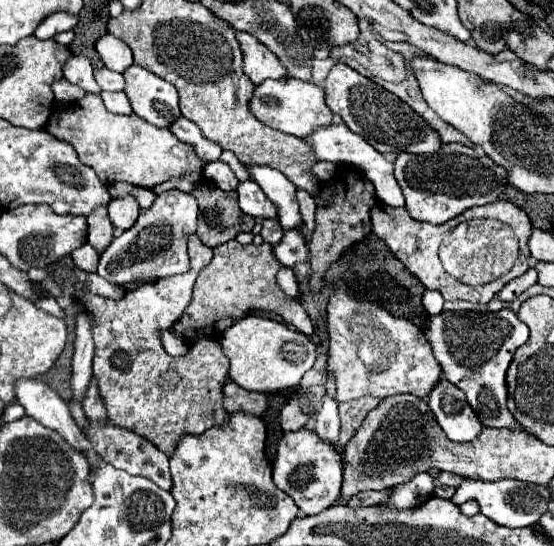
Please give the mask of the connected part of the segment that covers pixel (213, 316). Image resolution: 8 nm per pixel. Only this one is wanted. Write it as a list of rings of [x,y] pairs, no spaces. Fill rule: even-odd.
[[[230,240],[226,244],[216,246],[212,262],[198,274],[190,308],[186,308],[186,312],[174,324],[174,328],[178,332],[182,330],[188,342],[196,342],[198,338],[220,340],[222,330],[226,330],[230,324],[262,310],[262,312],[280,314],[298,332],[312,336],[314,328],[310,326],[310,318],[302,308],[302,304],[298,300],[288,300],[288,296],[276,284],[276,274],[280,268],[284,266],[278,264],[272,246],[266,242],[260,246],[256,244],[242,246],[236,240]]]

